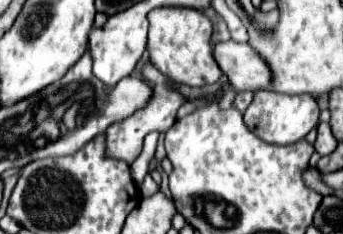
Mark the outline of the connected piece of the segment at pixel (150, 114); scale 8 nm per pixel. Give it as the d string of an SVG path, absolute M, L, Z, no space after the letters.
M144 63L144 79L148 79L148 81L154 83L156 95L154 95L154 99L150 101L150 105L146 109L142 109L136 115L132 115L132 117L128 117L128 119L124 119L124 121L114 123L112 127L108 127L108 131L106 131L106 155L110 159L132 163L140 155L140 151L142 151L144 135L148 135L150 131L158 131L158 133L168 131L174 125L174 121L176 121L178 107L184 103L184 97L180 93L170 91L166 87L168 79L160 71L156 71L156 67L152 63Z

